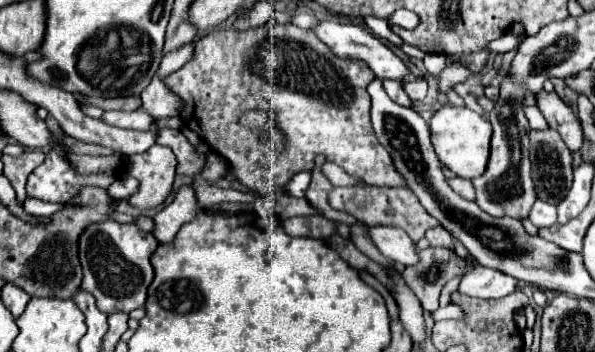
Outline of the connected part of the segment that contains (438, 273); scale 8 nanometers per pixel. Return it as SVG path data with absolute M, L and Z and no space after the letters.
M426 248L420 250L420 262L416 266L408 266L402 272L402 278L418 296L422 308L434 312L444 284L458 274L466 274L468 268L468 260L458 256L452 248Z

